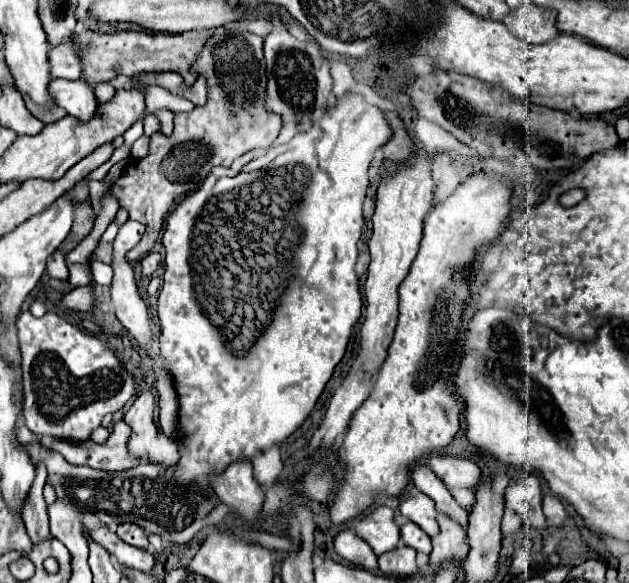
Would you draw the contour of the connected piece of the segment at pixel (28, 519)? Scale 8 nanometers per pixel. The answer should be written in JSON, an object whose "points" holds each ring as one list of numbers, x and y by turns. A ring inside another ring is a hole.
{"points":[[40,466,36,470,34,482,22,508,22,520,24,522,27,534,32,538,34,544,42,540,50,540,50,528,48,528,48,512,46,512,46,502,42,496,46,480,46,470]]}

